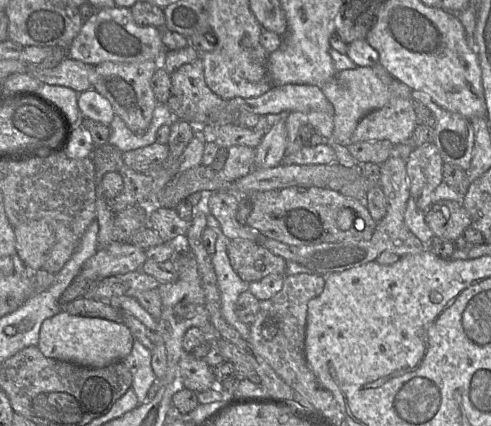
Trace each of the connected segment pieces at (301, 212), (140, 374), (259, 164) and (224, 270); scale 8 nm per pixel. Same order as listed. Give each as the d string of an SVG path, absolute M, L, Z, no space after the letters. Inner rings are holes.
M294 186L260 191L249 196L253 207L247 226L263 238L274 239L289 246L369 240L377 226L365 203L331 189ZM342 208L350 208L355 213L354 222L347 230L339 229L336 222L337 214Z
M134 340L130 354L124 359L126 367L132 374L132 388L136 393L138 405L145 402L147 392L156 380L151 365L151 353L139 341Z
M284 120L269 127L255 148L255 169L268 169L282 164L286 155L287 130Z
M221 229L215 231L217 239L215 252L212 255L211 261L220 292L221 313L224 319L233 326L245 340L248 340L250 327L237 317L235 304L239 295L247 290L249 283L243 281L230 264L227 254L227 244L229 240L223 235Z

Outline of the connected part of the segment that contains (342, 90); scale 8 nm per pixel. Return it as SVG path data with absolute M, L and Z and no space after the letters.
M356 67L338 72L335 77L321 87L323 94L334 108L334 129L332 139L325 141L347 146L359 121L367 114L386 106L393 97L412 99L411 89L396 79L385 84L372 67Z

